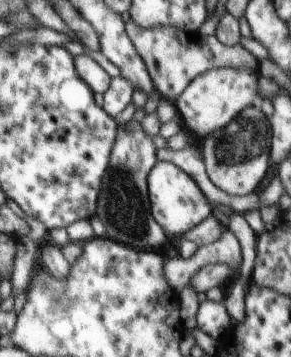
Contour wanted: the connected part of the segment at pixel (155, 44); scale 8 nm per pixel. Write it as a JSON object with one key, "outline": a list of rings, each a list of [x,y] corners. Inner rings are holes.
{"outline":[[[128,20],[125,30],[136,52],[144,65],[155,89],[164,99],[174,102],[184,92],[186,86],[204,72],[219,67],[246,68],[259,71],[259,61],[244,46],[224,46],[215,35],[201,36],[196,32],[188,32],[172,26],[158,26],[140,28],[133,21]]]}

